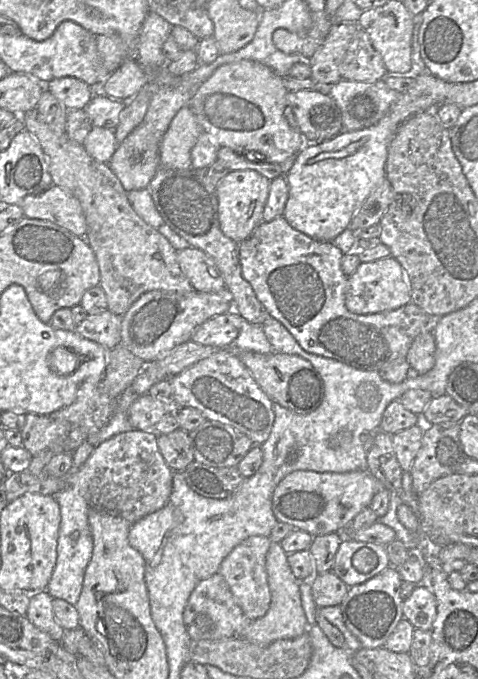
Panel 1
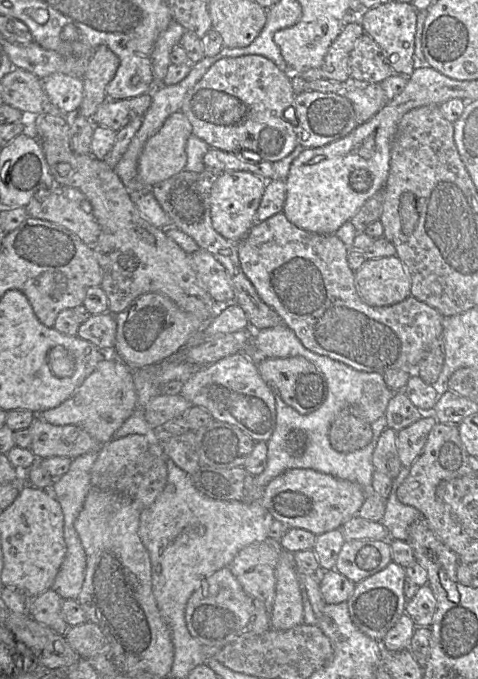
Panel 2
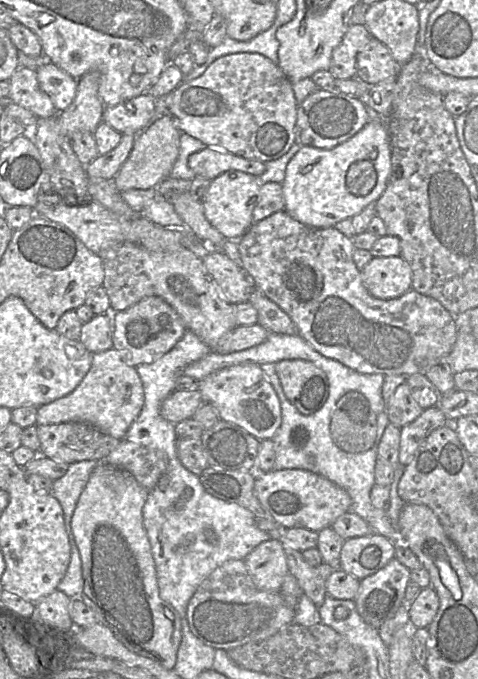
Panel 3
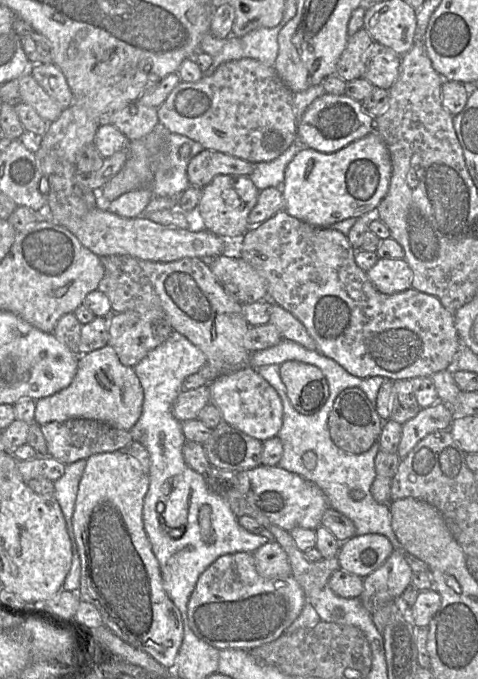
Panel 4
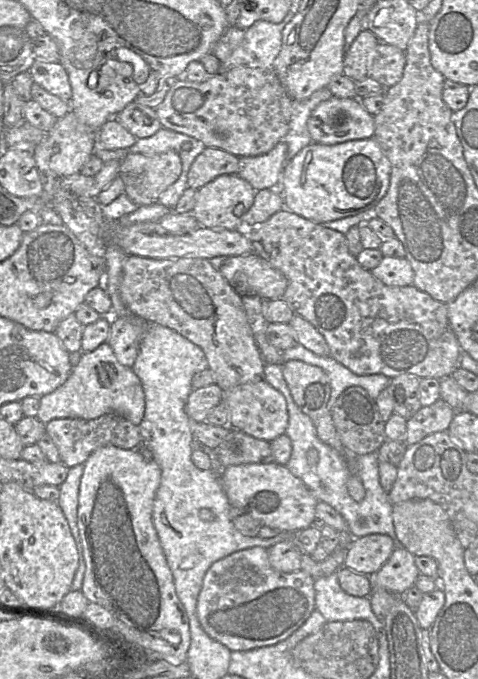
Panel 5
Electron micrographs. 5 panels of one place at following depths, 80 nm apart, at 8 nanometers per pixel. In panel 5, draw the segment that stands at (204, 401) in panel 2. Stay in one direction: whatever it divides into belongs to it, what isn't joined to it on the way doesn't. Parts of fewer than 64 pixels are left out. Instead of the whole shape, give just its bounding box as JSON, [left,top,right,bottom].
[223,379,289,442]

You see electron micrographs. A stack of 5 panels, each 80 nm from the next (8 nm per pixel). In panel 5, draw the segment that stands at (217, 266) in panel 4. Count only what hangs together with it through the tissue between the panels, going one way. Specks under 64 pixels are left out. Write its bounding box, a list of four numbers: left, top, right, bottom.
[219,253,287,299]

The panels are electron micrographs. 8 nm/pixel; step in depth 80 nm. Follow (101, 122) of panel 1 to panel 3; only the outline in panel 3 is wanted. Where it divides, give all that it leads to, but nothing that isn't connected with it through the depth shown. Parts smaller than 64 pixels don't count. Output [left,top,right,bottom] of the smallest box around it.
[103,92,155,134]

